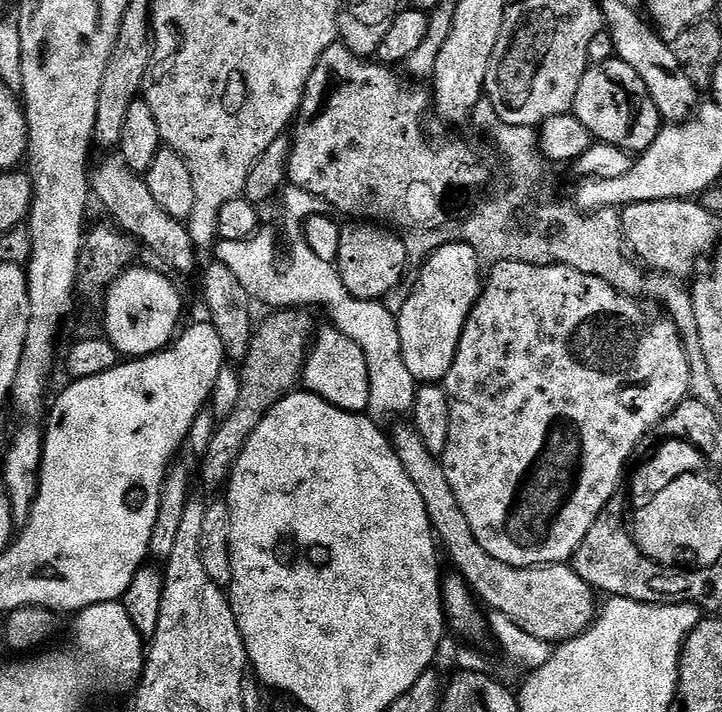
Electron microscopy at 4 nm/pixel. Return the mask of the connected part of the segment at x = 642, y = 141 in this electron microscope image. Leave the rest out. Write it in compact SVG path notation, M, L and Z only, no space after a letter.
M615 58L593 64L578 82L578 94L572 103L572 112L590 130L593 141L618 146L629 154L645 152L660 133L662 121L654 98L642 78L626 62Z

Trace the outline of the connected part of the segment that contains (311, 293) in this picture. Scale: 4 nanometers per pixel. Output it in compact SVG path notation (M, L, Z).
M263 227L250 239L226 241L219 239L212 250L215 261L232 270L242 284L244 290L248 288L292 288L292 292L284 292L284 296L292 296L292 308L315 309L315 304L320 308L325 308L334 319L334 327L352 339L362 348L366 358L366 369L369 370L369 406L367 415L377 422L385 422L391 418L395 412L411 413L414 402L416 401L416 389L418 379L412 373L409 357L402 354L402 338L398 334L397 313L387 308L384 302L379 300L362 301L353 294L346 291L346 284L341 278L337 265L333 262L320 259L317 254L312 252L312 248L305 242L299 242L293 246L286 268L280 272L280 266L276 259L272 258L272 232Z

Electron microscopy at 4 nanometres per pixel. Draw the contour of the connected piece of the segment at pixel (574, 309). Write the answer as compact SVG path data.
M498 262L491 265L489 272L492 273L489 276L487 273L486 283L468 316L454 362L442 381L450 402L450 442L446 442L442 463L446 478L450 478L450 487L458 497L458 506L462 514L466 514L466 522L470 522L470 530L474 530L474 538L478 538L478 546L482 546L490 558L498 558L498 562L506 562L515 568L563 564L571 561L582 538L586 538L586 530L594 526L598 514L613 503L612 495L620 479L624 480L626 476L624 467L632 451L643 442L644 435L651 428L659 429L660 423L683 400L689 399L692 371L688 353L684 350L679 330L671 320L655 320L647 316L643 303L602 282L602 278L582 274L561 264L534 266L526 262Z

